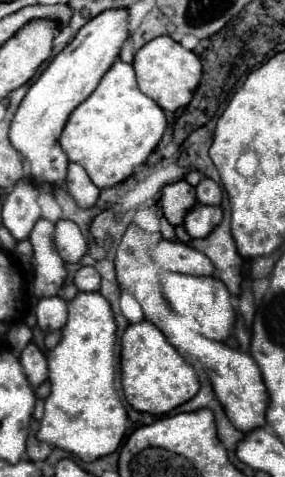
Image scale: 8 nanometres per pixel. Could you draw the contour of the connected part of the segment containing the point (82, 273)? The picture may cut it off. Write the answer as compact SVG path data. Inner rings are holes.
M80 267L74 275L74 283L80 291L98 291L100 277L94 267Z

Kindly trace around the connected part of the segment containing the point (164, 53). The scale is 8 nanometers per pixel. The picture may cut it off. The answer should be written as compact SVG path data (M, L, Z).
M168 35L152 39L136 53L134 71L136 71L140 91L152 97L164 111L170 111L170 113L190 103L202 77L200 59L192 51L186 51L180 43L176 43Z

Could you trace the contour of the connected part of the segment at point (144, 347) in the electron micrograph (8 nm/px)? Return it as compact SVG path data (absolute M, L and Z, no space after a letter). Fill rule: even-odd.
M140 321L128 325L122 335L122 389L126 401L136 409L150 415L164 415L178 405L190 401L198 393L198 377L190 363L168 343L164 333L150 321Z

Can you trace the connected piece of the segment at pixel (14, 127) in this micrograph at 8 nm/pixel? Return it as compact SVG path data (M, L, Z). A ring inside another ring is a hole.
M108 9L98 17L90 19L78 35L60 51L42 75L30 85L26 97L22 99L12 123L10 123L10 143L12 147L28 161L30 177L38 181L38 185L48 183L50 187L58 187L66 181L68 157L62 151L58 139L70 117L70 113L86 101L92 91L98 87L102 75L112 67L118 57L122 43L126 41L126 9Z

